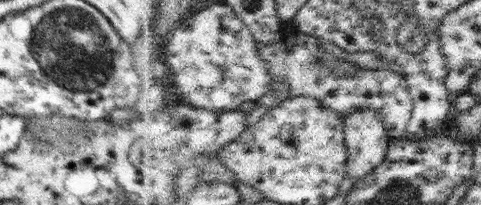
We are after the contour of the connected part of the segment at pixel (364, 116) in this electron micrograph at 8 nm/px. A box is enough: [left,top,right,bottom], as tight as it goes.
[345,107,393,182]

